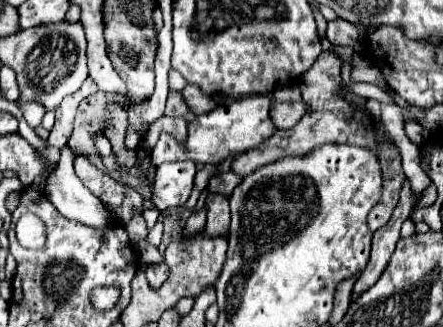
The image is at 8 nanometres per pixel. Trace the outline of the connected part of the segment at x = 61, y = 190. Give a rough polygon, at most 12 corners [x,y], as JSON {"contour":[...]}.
{"contour":[[61,147],[45,195],[63,217],[97,229],[110,212],[75,175]]}

